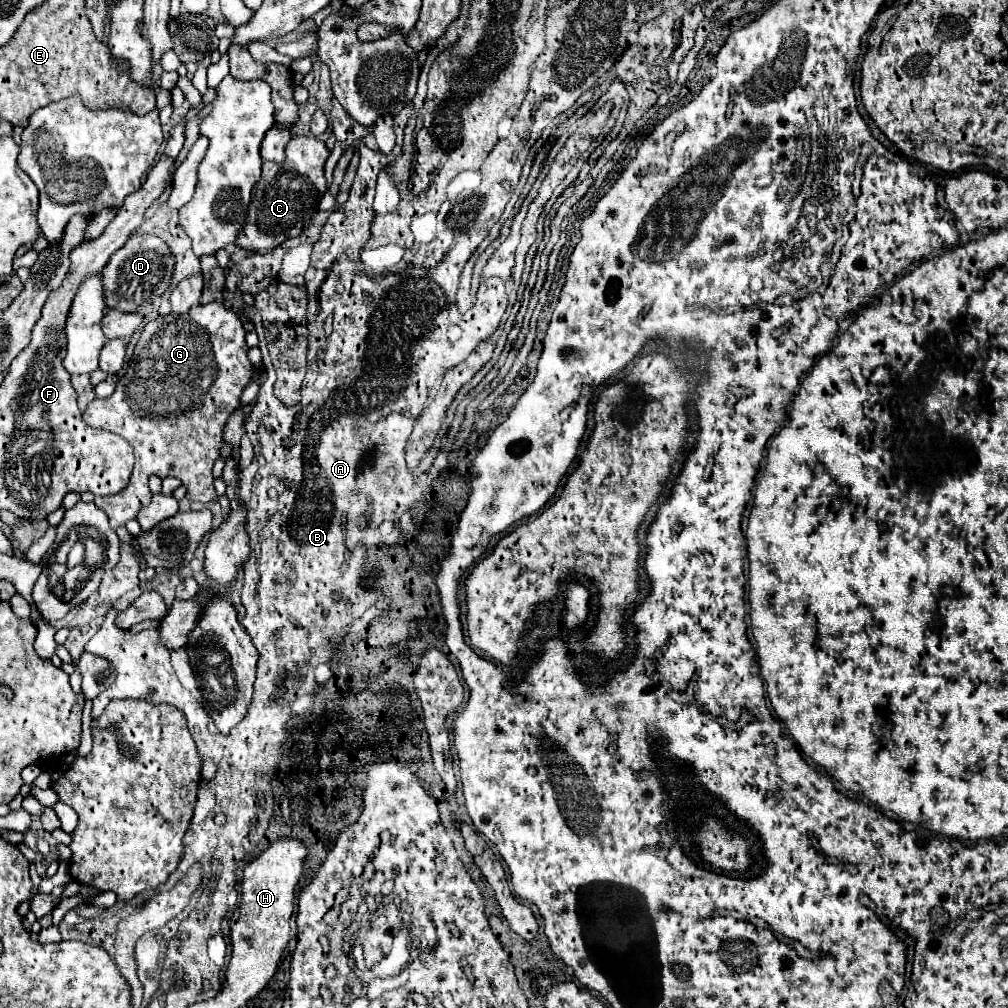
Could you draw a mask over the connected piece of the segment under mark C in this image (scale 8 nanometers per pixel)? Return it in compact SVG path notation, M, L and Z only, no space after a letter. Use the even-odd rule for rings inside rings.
M292 137L288 143L288 161L284 165L262 165L262 177L252 189L252 199L248 205L248 221L242 227L242 237L236 239L236 245L246 251L268 253L276 245L284 243L290 237L302 233L302 227L312 219L318 209L318 203L326 191L324 163L330 155L326 145L314 137Z

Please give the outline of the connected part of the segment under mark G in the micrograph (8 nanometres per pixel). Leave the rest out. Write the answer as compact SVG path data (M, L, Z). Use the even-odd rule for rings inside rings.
M224 301L194 305L186 315L164 315L154 321L148 321L142 327L142 335L136 343L130 361L120 371L120 379L116 383L114 393L108 399L94 399L88 405L88 409L84 411L84 423L124 437L132 445L136 455L128 487L112 497L96 497L96 505L100 505L100 509L108 513L112 529L118 529L120 525L126 525L126 521L136 519L136 513L150 503L150 475L178 477L188 489L188 501L206 503L216 499L212 465L220 457L220 445L224 443L222 429L230 413L240 407L238 399L242 389L248 381L256 377L256 371L246 357L248 345L244 335L246 331L242 327L242 319Z

